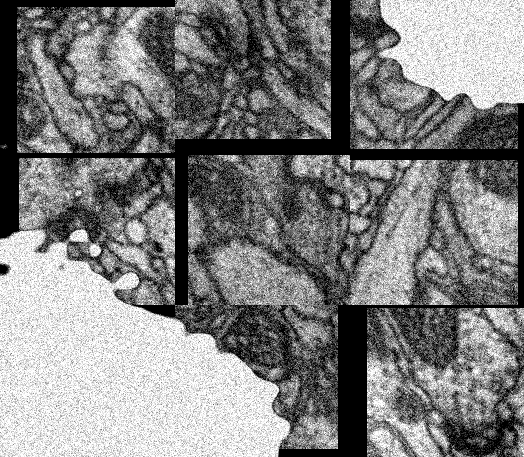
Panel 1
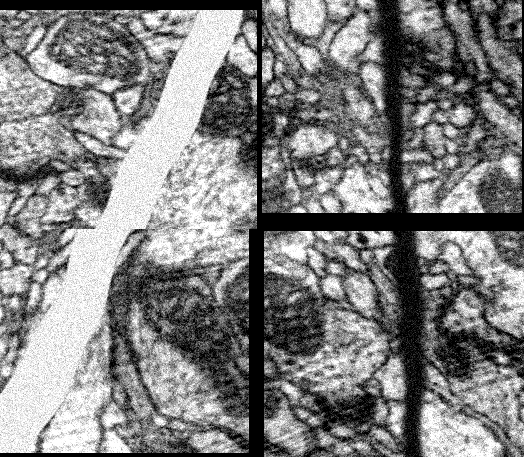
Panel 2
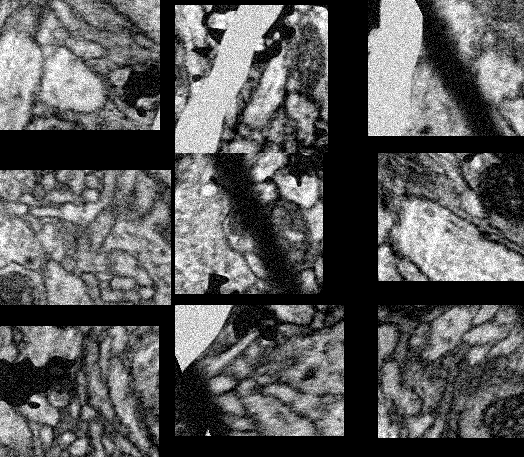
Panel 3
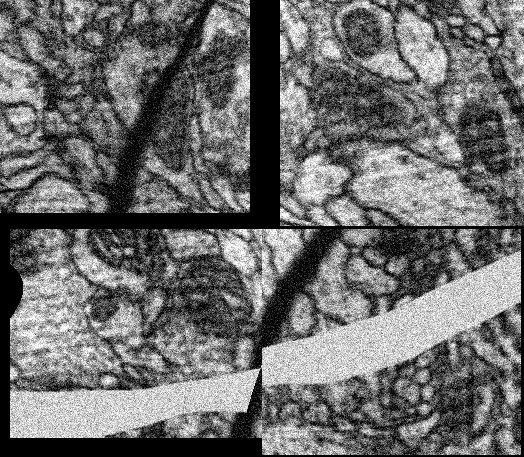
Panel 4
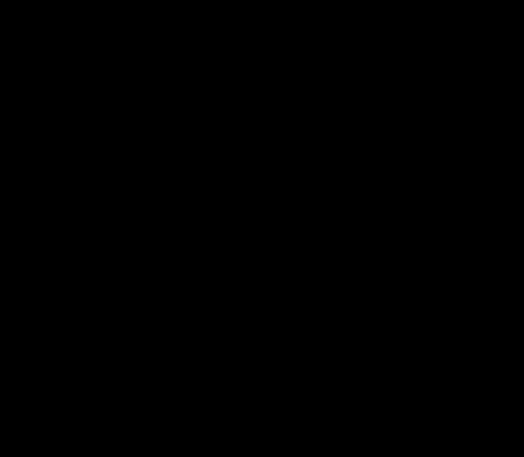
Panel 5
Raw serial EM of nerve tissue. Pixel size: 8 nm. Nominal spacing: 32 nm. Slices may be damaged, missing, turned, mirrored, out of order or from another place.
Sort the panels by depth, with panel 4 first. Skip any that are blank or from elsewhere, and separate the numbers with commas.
4, 3, 2, 1

